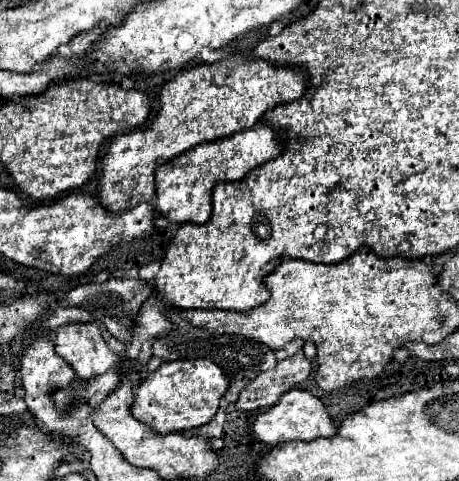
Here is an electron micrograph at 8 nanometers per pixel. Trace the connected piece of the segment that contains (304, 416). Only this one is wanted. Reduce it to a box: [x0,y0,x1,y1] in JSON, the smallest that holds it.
[253,390,337,446]

